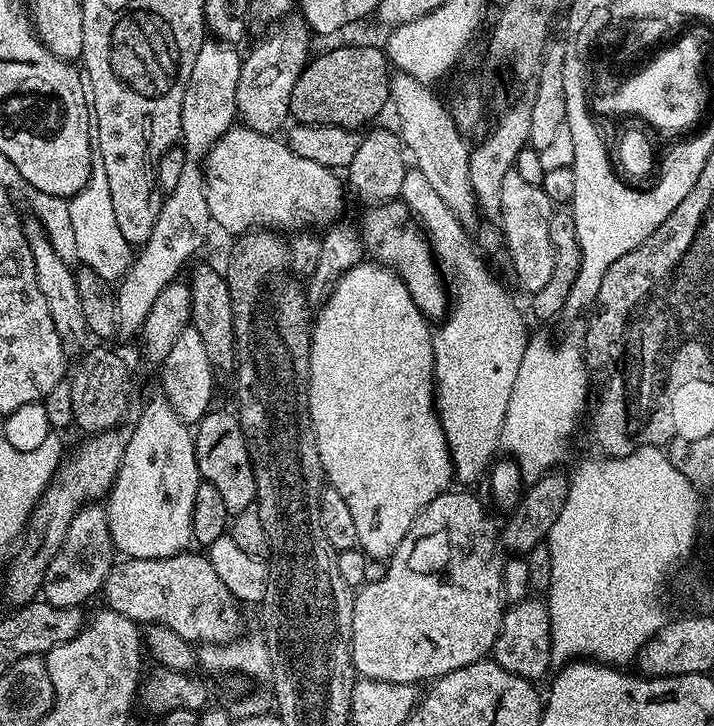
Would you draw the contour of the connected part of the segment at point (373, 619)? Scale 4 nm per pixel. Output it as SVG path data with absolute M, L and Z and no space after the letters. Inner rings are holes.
M449 490L443 492L434 502L430 502L414 518L410 530L406 530L406 538L396 547L396 552L387 561L384 573L377 580L369 579L355 593L354 618L352 619L352 665L357 673L365 680L381 680L382 682L402 682L403 684L416 684L431 682L438 676L445 676L462 666L470 666L474 662L485 659L496 644L496 639L502 626L502 618L506 611L504 599L504 561L505 553L502 551L502 536L498 531L498 524L488 517L484 504L476 496L471 496L471 491Z

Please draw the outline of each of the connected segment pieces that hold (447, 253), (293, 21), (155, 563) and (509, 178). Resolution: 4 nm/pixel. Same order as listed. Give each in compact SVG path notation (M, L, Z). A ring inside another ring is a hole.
M409 170L402 178L402 190L399 194L399 199L407 204L413 213L416 212L419 223L430 233L431 239L434 241L434 252L438 257L439 263L443 265L452 275L452 280L456 283L456 297L454 295L450 300L450 307L447 309L446 315L439 321L440 329L437 327L432 334L432 349L434 350L434 360L436 362L436 406L440 413L440 422L444 425L444 433L448 436L448 446L452 450L452 458L454 461L454 476L457 481L460 480L461 485L472 486L476 479L483 477L489 471L490 465L493 463L494 457L497 455L498 449L501 447L500 435L502 434L502 426L506 422L506 406L510 406L510 393L514 390L514 382L518 379L518 366L522 366L522 354L526 354L526 346L530 339L530 331L528 332L528 324L524 321L522 313L516 309L516 304L512 301L512 296L488 273L486 265L480 261L480 256L476 253L476 248L472 245L473 237L462 226L462 222L458 222L458 218L454 218L454 210L450 210L450 206L446 206L446 202L442 202L442 197L434 190L434 186L430 186L429 180L426 179L426 174L422 174L418 170Z
M289 14L265 36L268 37L258 41L243 57L238 74L236 111L243 127L265 134L276 134L280 127L285 127L284 120L289 119L290 90L294 90L294 82L298 82L310 59L310 29L303 16Z
M185 550L174 554L173 556L167 556L166 558L138 558L137 560L131 558L120 558L113 563L110 574L106 574L106 582L102 589L102 597L117 612L120 616L125 616L126 619L132 620L128 622L139 622L141 625L147 626L150 624L165 624L170 630L174 630L183 640L189 642L195 642L197 645L210 645L210 644L227 644L229 641L239 637L242 630L240 630L240 612L237 601L233 600L231 594L226 590L226 586L222 586L222 578L218 578L218 574L214 574L214 566L210 566L207 555L201 554L200 556L193 550Z
M512 171L506 174L502 182L502 225L504 224L504 236L508 239L508 248L512 251L512 264L516 267L516 276L520 284L528 294L542 290L554 270L554 246L550 246L550 218L554 211L554 203L548 197L541 185L534 182L526 182L522 174Z

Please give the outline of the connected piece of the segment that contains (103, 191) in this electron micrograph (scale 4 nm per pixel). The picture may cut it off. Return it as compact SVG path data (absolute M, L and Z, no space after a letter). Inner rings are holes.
M96 150L92 153L91 176L78 195L68 200L70 217L76 237L77 256L79 261L94 270L102 279L114 282L121 279L129 268L132 260L132 246L124 236L124 231L117 224L117 218L114 215L114 206L110 199L110 182L107 179L106 164L103 161L102 154Z

